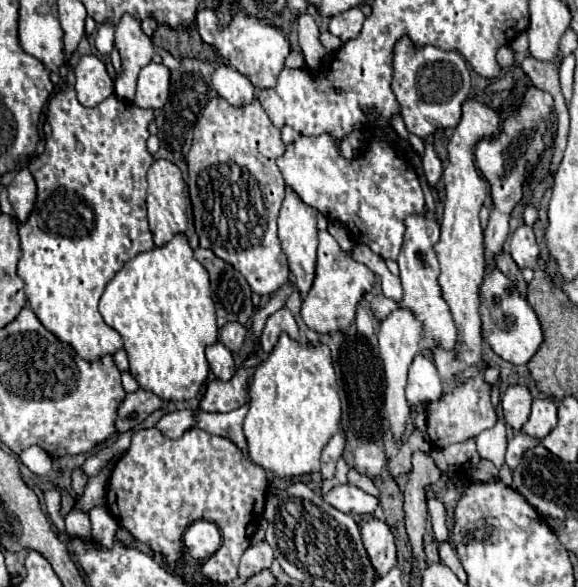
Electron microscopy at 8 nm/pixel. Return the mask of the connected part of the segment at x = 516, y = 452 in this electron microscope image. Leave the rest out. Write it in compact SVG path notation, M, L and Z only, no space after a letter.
M525 434L513 436L513 438L509 440L509 444L507 444L507 454L505 454L505 464L507 464L509 468L515 468L515 466L519 464L519 460L521 460L523 452L525 452L527 448L535 446L535 444L539 444L539 442L537 442L535 438L531 438L531 436L525 436Z

